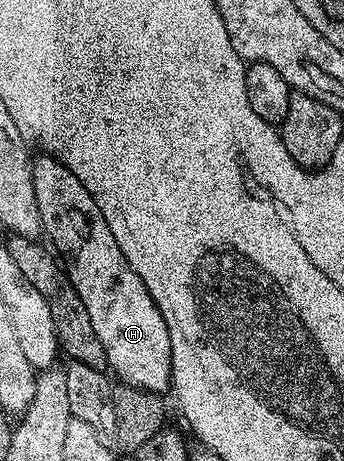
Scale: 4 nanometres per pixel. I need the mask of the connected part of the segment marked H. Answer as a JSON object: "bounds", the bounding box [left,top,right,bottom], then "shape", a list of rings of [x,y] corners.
{"bounds":[31,154,172,393],"shape":[[[50,154],[36,155],[31,173],[37,206],[41,210],[43,232],[48,236],[46,239],[53,245],[54,251],[65,261],[67,276],[73,282],[77,294],[81,294],[81,302],[85,302],[85,310],[93,322],[97,339],[101,346],[105,346],[107,368],[111,372],[115,371],[124,384],[132,384],[150,392],[166,393],[166,388],[168,391],[172,387],[169,326],[165,326],[165,318],[161,318],[161,310],[147,293],[145,282],[141,282],[133,266],[129,266],[121,254],[121,246],[117,246],[117,238],[113,238],[113,230],[109,230],[109,222],[105,222],[101,210],[97,210],[97,202],[93,202],[89,190],[85,190],[77,174],[73,174]]]}

